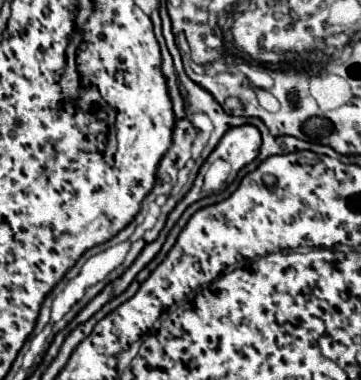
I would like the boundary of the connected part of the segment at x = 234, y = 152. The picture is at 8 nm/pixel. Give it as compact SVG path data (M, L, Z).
M239 126L239 128L231 128L221 142L217 144L217 148L211 152L209 162L215 162L217 158L227 160L233 168L233 180L237 176L237 172L255 160L255 156L259 154L259 146L261 146L261 134L255 126Z

